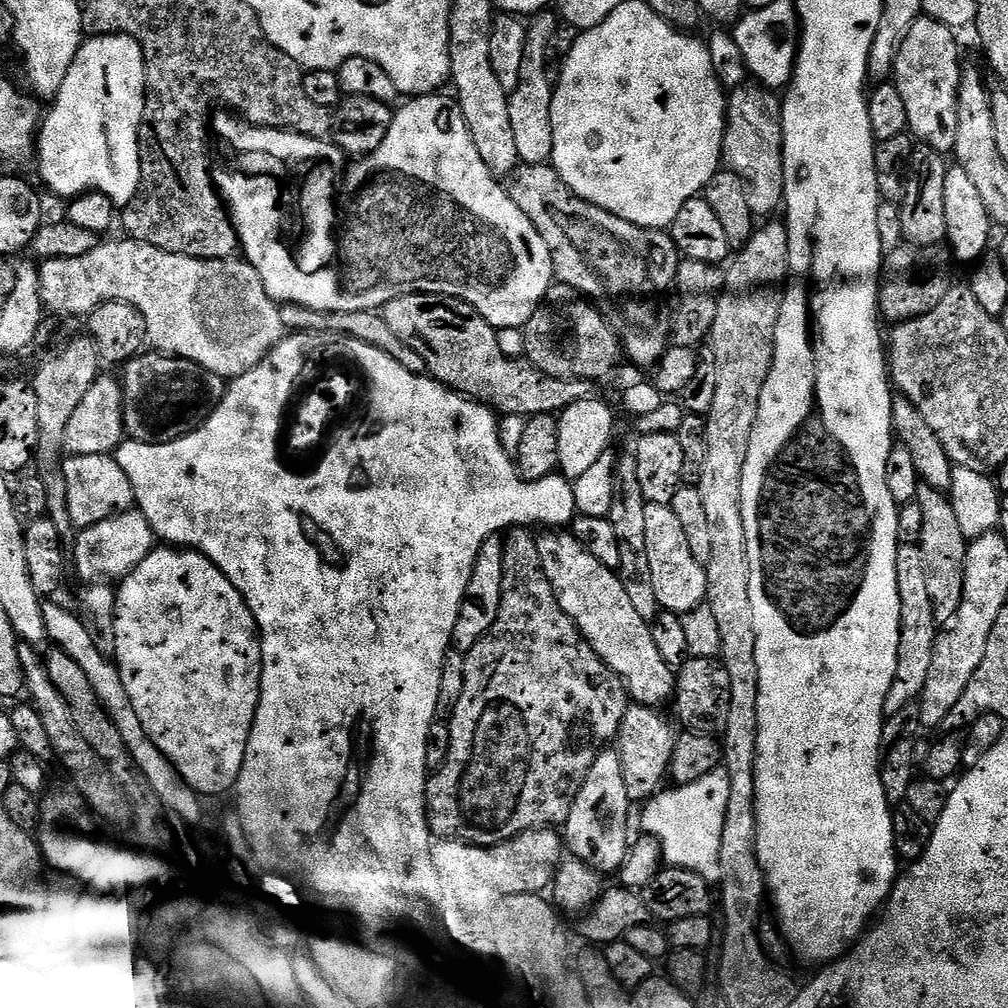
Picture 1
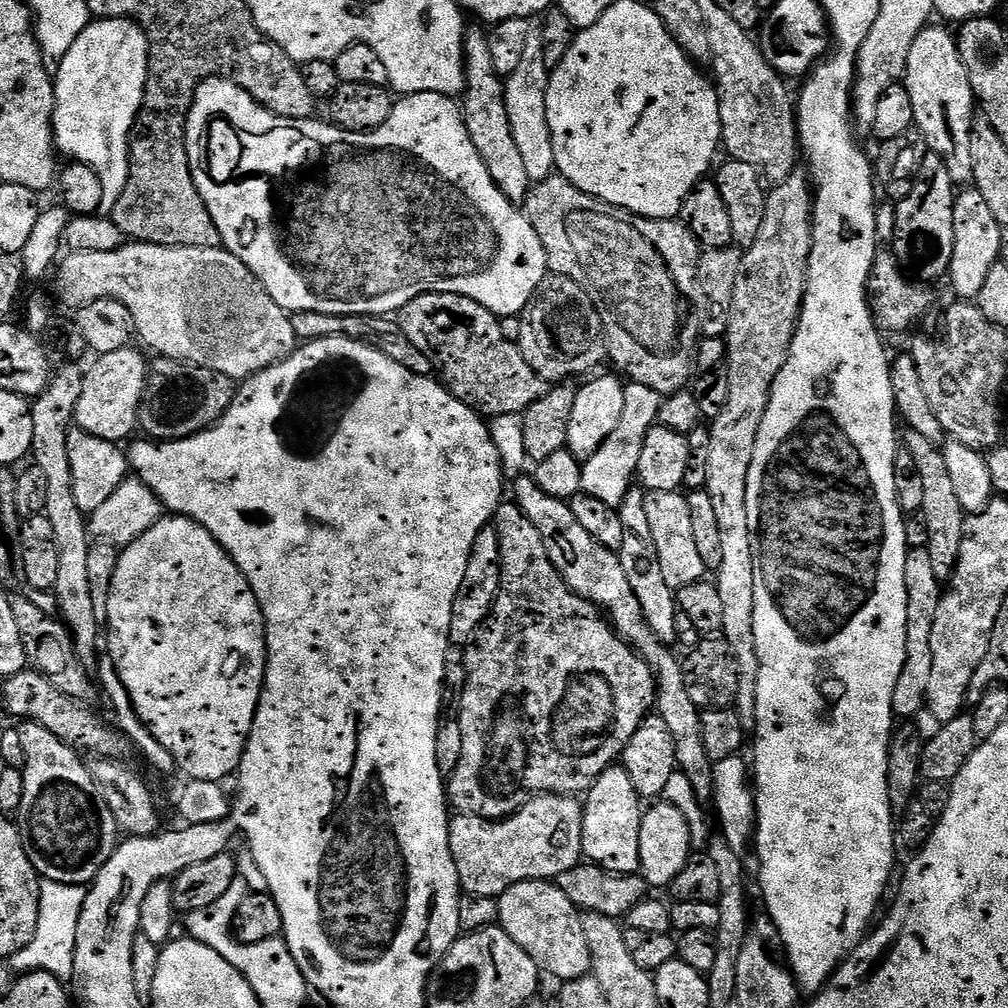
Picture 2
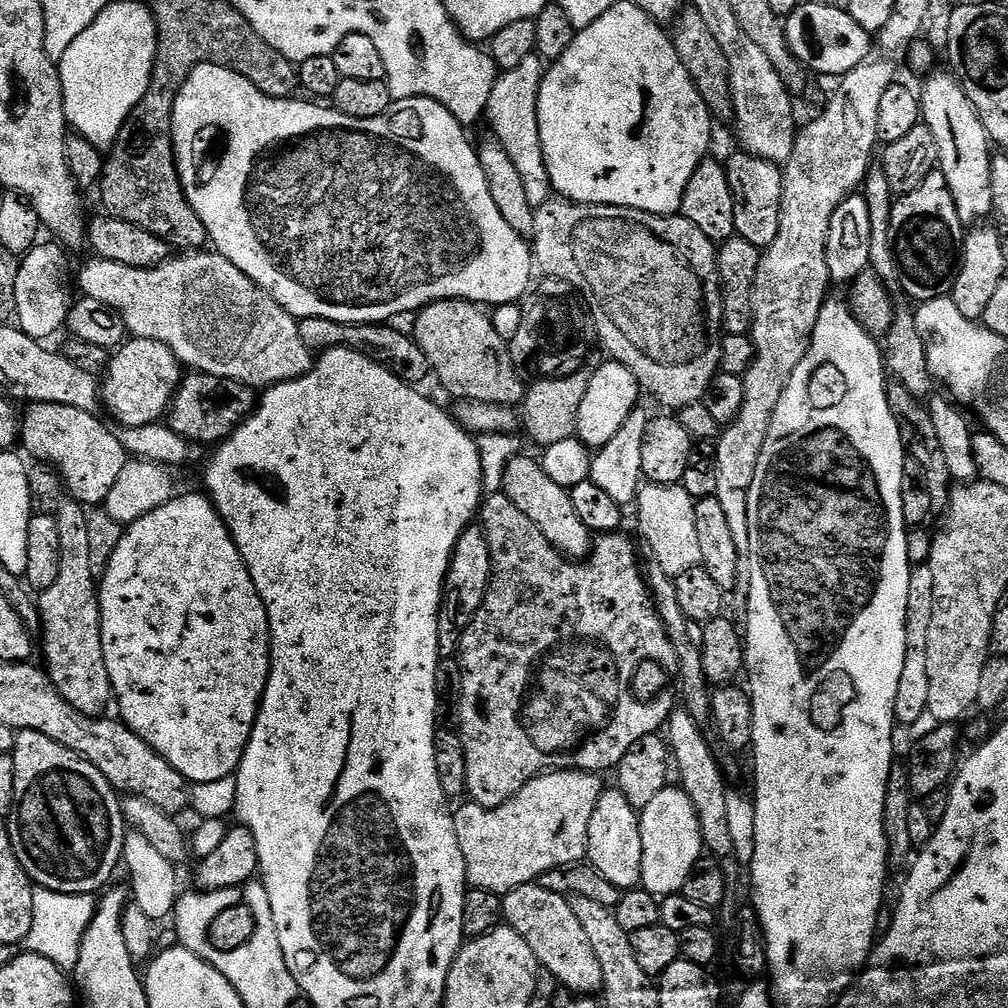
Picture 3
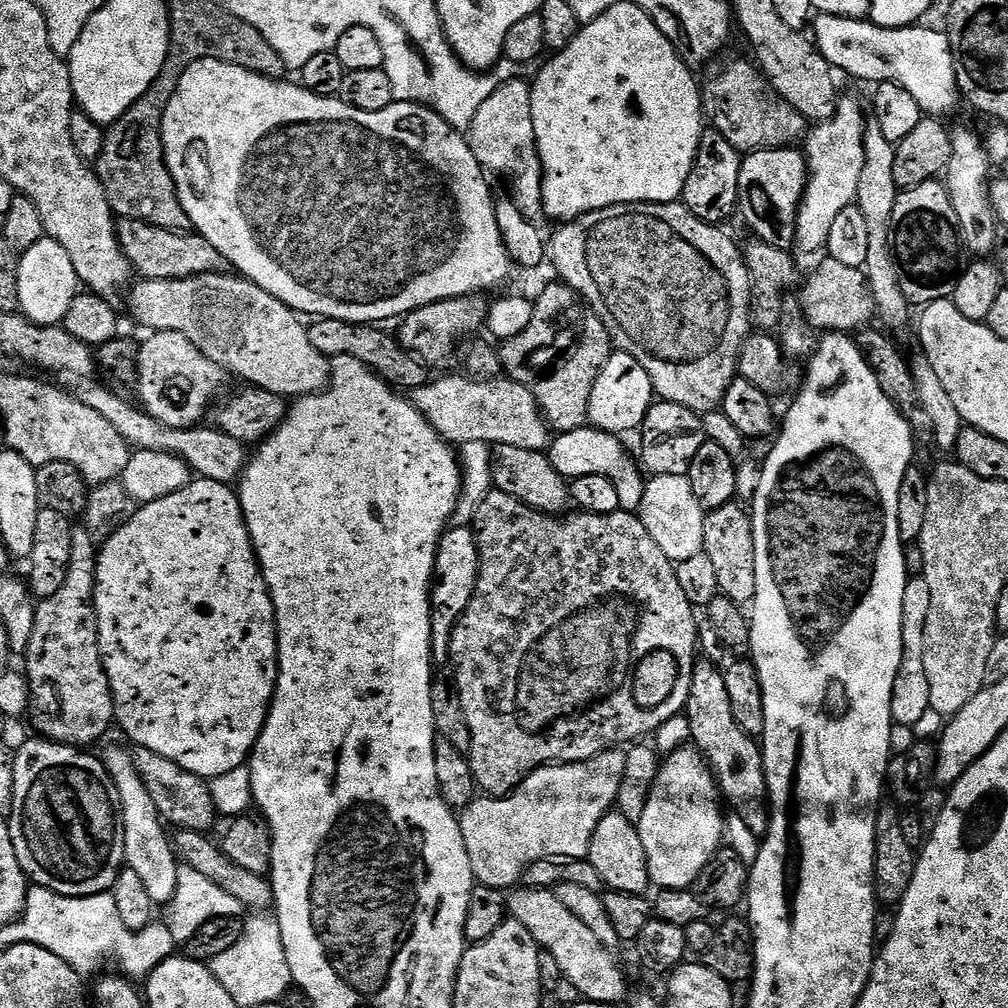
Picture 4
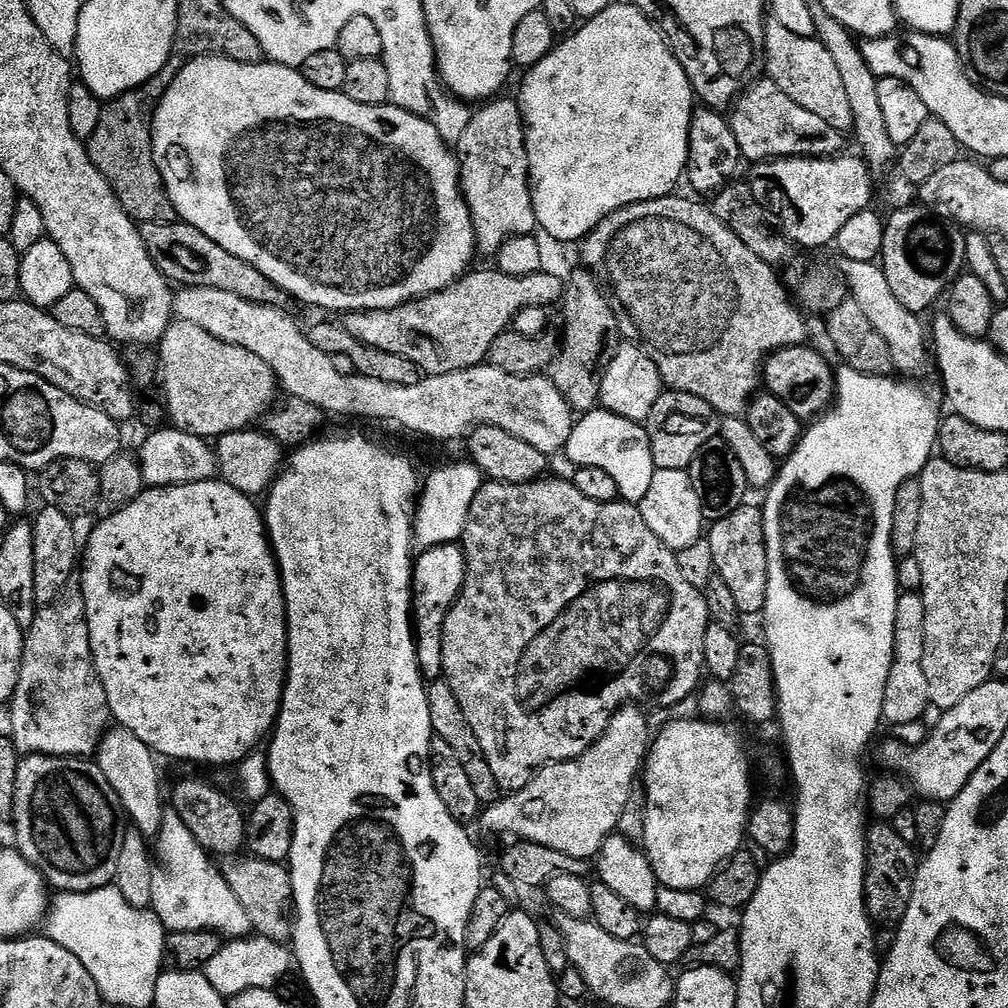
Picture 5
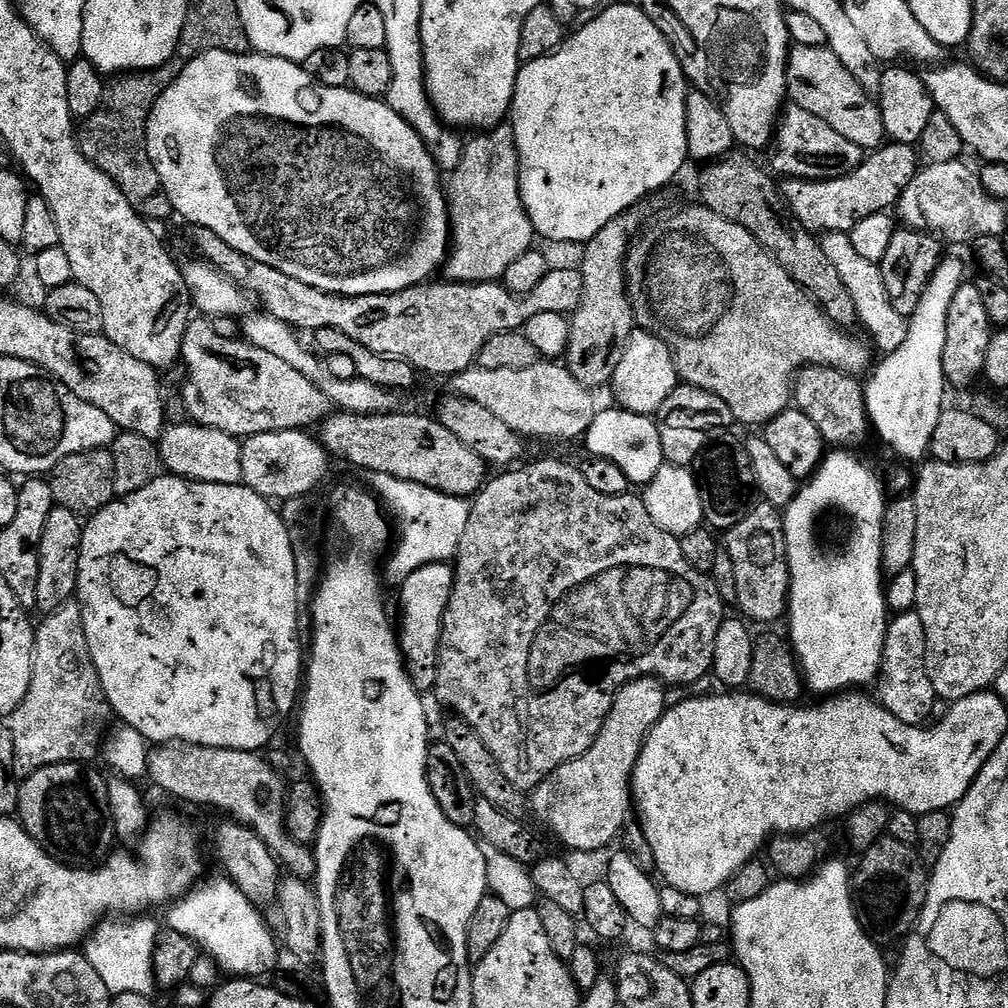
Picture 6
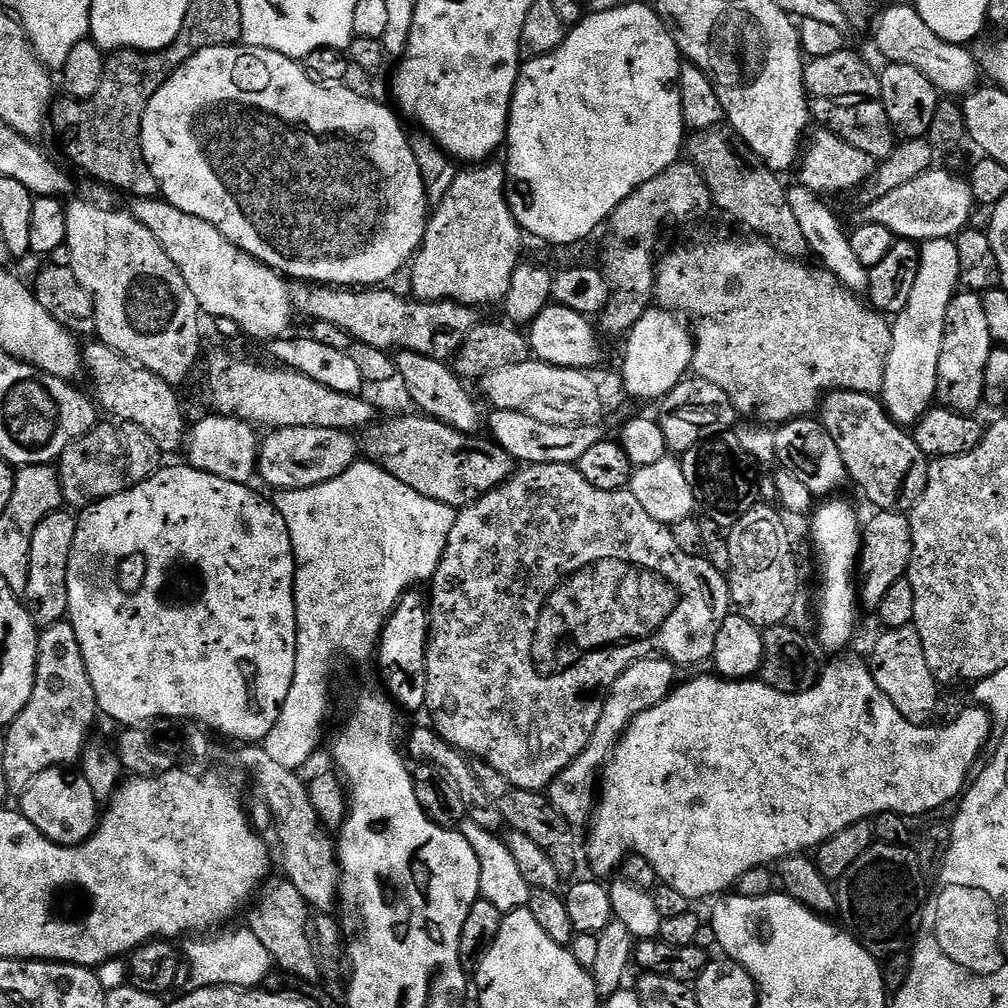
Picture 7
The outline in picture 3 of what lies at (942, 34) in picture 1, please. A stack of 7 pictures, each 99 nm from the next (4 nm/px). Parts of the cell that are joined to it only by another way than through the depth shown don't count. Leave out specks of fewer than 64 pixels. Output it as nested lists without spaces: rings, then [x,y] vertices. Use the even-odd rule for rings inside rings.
[[[947,71],[937,76],[929,75],[924,92],[919,93],[922,123],[934,134],[938,150],[938,170],[946,178],[946,186],[954,198],[960,223],[976,226],[989,215],[993,215],[990,170],[994,155],[993,145],[988,139],[986,126],[982,126],[980,115],[974,110],[970,98],[955,76]],[[945,72],[945,73],[944,73]],[[932,76],[932,77],[931,77]]]

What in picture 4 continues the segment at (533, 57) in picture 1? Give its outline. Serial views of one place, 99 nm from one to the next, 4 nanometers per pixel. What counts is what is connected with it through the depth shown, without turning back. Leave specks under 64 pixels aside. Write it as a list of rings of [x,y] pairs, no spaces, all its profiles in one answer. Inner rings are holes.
[[[517,78],[498,86],[486,102],[474,114],[474,122],[470,122],[466,139],[474,158],[489,173],[501,172],[512,183],[514,199],[518,210],[526,216],[532,224],[543,225],[544,214],[544,167],[540,165],[540,152],[536,148],[534,122],[530,114],[530,98],[532,90],[529,81]]]

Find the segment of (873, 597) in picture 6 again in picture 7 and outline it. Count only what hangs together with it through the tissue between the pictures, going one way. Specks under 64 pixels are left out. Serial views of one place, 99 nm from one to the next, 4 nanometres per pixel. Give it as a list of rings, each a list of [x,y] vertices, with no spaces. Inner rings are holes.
[[[832,498],[811,513],[812,544],[816,547],[816,564],[820,567],[820,644],[832,654],[840,654],[856,632],[858,588],[854,583],[860,559],[862,520],[844,500]]]

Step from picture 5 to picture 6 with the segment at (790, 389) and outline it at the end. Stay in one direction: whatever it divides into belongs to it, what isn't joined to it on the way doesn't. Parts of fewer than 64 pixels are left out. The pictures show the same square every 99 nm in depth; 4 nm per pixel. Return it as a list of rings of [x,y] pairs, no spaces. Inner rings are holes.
[[[810,364],[801,368],[792,381],[792,404],[806,414],[814,426],[818,426],[818,434],[822,434],[825,445],[852,450],[870,432],[870,421],[864,407],[864,389],[865,385],[847,372]]]

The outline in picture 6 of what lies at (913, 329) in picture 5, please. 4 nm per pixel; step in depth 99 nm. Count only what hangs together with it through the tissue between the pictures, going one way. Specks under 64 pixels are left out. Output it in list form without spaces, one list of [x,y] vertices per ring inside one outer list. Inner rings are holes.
[[[829,232],[821,235],[819,242],[834,270],[838,270],[838,278],[846,282],[846,290],[850,292],[850,298],[854,300],[856,307],[856,319],[861,325],[864,323],[865,330],[876,339],[875,347],[880,347],[884,354],[898,350],[898,346],[902,346],[902,342],[906,340],[908,321],[905,316],[898,314],[898,310],[894,310],[894,306],[890,306],[879,264],[861,258],[858,250],[854,250],[854,242],[847,232]]]

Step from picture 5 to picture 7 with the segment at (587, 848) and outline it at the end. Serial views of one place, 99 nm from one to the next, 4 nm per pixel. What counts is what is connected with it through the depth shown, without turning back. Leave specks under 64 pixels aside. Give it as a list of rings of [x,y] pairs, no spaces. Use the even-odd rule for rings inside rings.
[[[647,656],[645,660],[634,662],[614,682],[604,700],[602,718],[598,718],[598,726],[594,726],[594,734],[590,734],[590,742],[562,774],[552,779],[546,789],[549,802],[573,826],[587,825],[591,821],[598,803],[598,785],[601,783],[601,773],[608,765],[608,760],[614,754],[618,742],[624,737],[624,731],[634,718],[654,706],[658,706],[672,692],[677,683],[677,665],[662,656]]]

